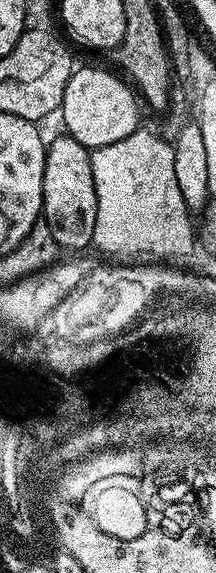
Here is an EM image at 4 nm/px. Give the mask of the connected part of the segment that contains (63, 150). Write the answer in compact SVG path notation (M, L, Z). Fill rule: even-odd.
M69 135L50 138L43 172L42 220L47 220L50 240L60 250L83 249L95 239L97 223L97 187L93 183L92 150L86 149Z

